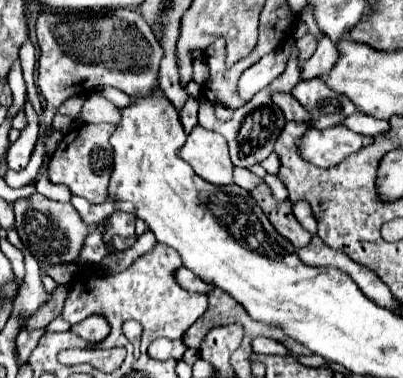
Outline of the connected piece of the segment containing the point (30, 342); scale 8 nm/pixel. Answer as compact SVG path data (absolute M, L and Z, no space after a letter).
M22 329L18 335L18 351L20 351L20 361L26 361L28 355L34 351L34 347L38 345L38 339L44 335L44 329L38 329L36 333Z

